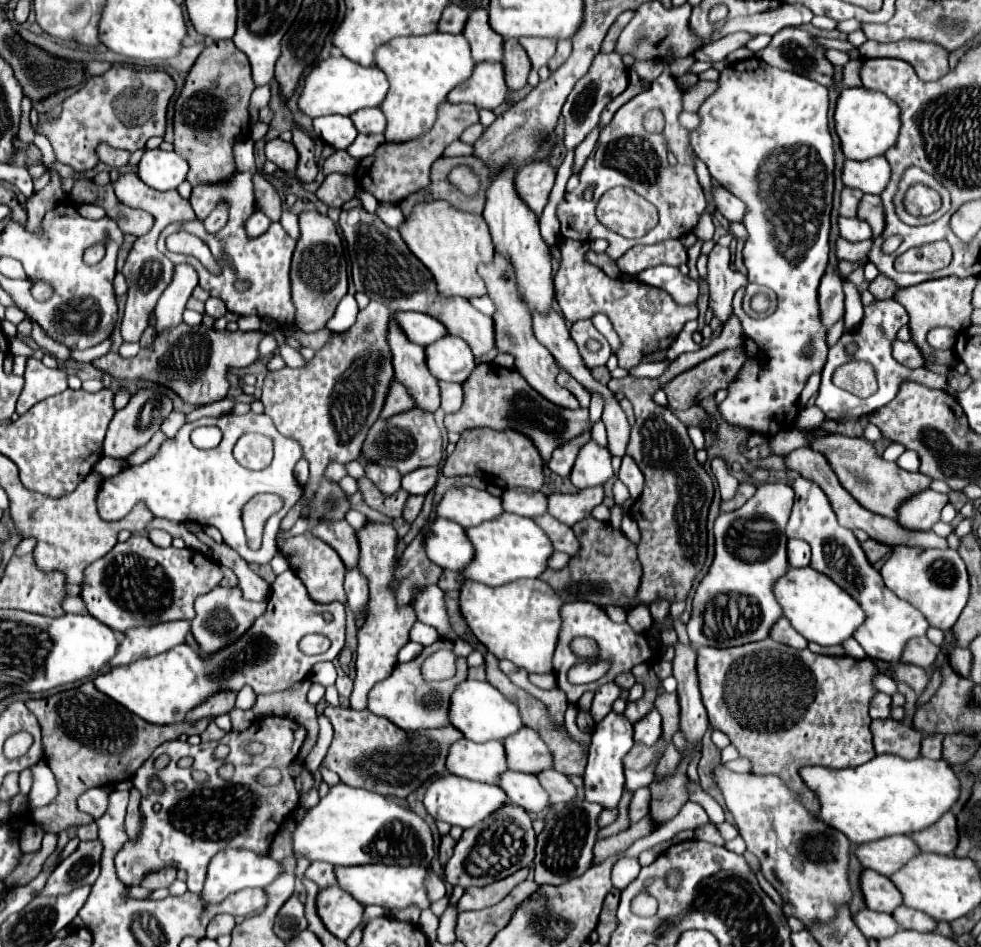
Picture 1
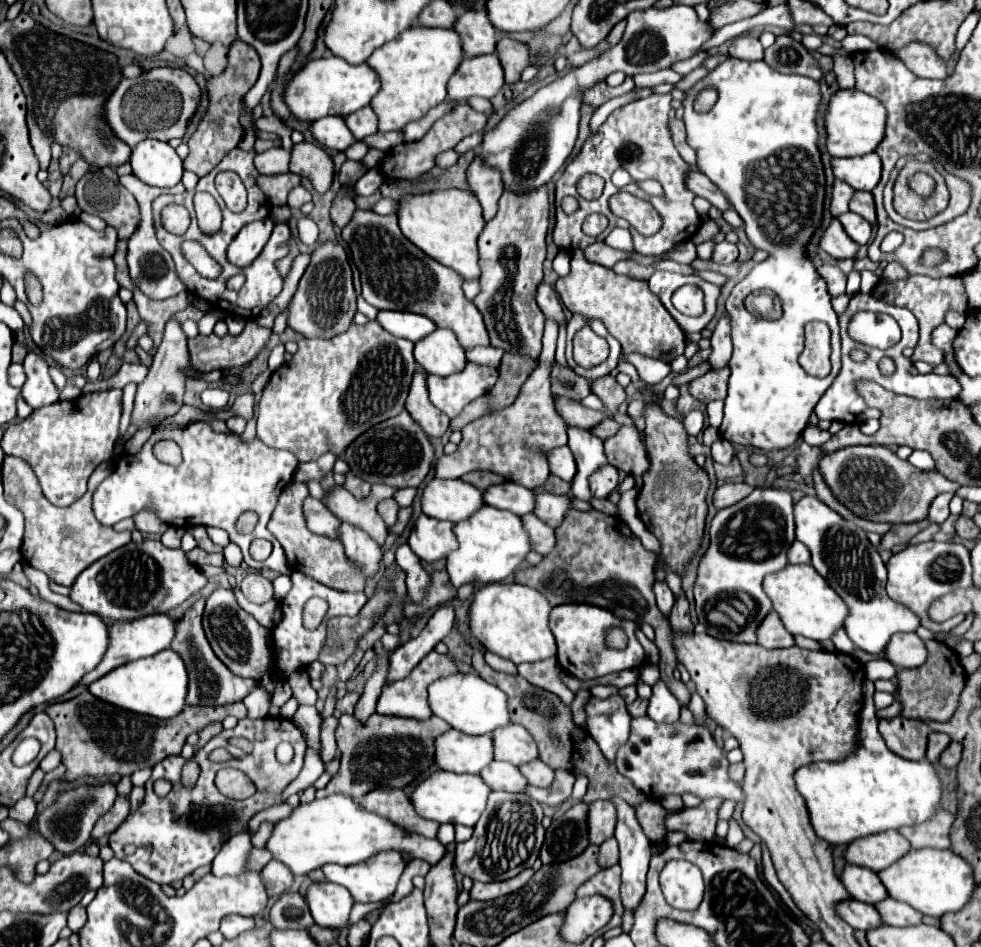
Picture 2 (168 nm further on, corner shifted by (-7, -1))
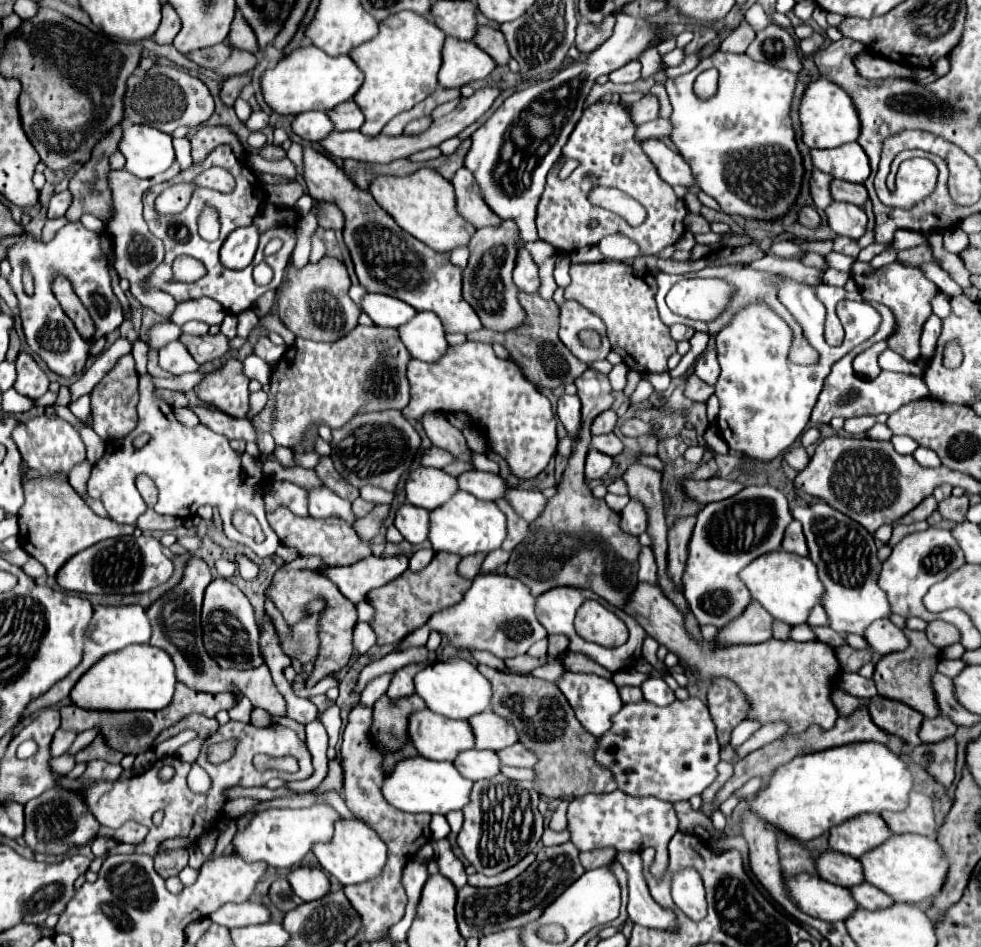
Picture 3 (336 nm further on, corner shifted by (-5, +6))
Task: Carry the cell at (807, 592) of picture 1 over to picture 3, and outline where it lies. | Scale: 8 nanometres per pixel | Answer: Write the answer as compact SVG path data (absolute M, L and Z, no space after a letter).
M783 549L757 557L757 561L751 561L751 565L747 565L739 577L751 591L751 597L759 601L773 615L773 619L785 621L787 625L807 623L809 609L819 605L819 597L823 595L823 585L817 577L817 567L813 561Z

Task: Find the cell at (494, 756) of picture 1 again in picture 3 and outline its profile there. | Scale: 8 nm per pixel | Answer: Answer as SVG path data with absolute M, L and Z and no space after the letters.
M429 709L411 715L407 733L419 755L433 761L453 761L461 751L473 749L475 745L467 721L447 719Z

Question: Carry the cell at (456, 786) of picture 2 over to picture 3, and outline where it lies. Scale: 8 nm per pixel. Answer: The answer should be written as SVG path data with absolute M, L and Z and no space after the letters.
M411 757L399 761L391 773L385 775L383 781L383 797L393 805L395 809L407 811L407 813L449 813L453 809L461 809L469 803L473 781L459 775L459 771L453 767L453 763L441 763L431 761L425 757Z

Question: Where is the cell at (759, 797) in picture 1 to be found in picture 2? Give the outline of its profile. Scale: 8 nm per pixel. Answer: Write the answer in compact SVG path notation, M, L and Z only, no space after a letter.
M649 716L633 718L629 742L617 752L617 770L627 776L647 798L659 800L667 794L691 792L699 798L723 798L745 802L745 792L739 782L729 778L729 762L723 750L715 744L709 728L675 724L657 724Z

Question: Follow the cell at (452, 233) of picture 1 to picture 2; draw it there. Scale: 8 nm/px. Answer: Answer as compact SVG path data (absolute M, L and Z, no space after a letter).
M437 190L431 194L403 196L399 200L399 228L427 256L453 268L463 280L479 280L477 238L485 226L479 200L465 190Z

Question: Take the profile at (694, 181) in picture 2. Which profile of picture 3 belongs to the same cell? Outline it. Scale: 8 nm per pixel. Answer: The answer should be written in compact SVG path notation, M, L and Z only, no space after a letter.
M645 139L641 145L643 151L647 151L647 157L651 157L661 179L665 179L669 185L695 187L695 179L691 177L689 165L675 149L667 147L667 143L663 143L661 139Z

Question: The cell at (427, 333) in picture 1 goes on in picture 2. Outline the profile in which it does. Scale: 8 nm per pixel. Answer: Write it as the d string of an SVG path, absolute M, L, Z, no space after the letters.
M381 310L377 316L377 322L391 332L393 336L401 336L405 340L417 342L423 340L425 336L429 336L437 326L433 324L433 320L429 320L427 316L421 314L413 314L413 312L391 312L391 310Z

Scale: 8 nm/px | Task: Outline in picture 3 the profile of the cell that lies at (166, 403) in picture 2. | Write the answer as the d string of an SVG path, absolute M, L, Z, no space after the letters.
M173 341L159 351L159 365L161 365L161 369L165 369L173 375L191 373L191 371L199 369L199 365L187 353L187 349L181 341Z

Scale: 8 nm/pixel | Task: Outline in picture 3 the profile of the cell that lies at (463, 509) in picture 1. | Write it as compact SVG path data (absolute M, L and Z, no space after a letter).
M417 467L405 479L405 497L411 505L427 511L441 507L457 491L457 479L441 469Z

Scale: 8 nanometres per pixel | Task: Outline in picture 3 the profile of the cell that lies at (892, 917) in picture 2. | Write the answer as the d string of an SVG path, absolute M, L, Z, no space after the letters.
M869 883L855 885L855 889L849 887L849 891L851 891L853 899L857 901L857 905L863 907L863 909L867 909L867 911L877 911L877 909L885 909L885 907L893 905L893 899L889 895L885 895L883 891L875 889Z

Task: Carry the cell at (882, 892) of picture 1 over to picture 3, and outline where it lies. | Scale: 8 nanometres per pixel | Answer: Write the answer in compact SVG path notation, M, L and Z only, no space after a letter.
M831 849L823 851L815 859L815 867L819 869L821 879L835 883L835 885L841 885L841 887L853 887L853 885L859 885L865 881L861 863L857 859L835 853Z

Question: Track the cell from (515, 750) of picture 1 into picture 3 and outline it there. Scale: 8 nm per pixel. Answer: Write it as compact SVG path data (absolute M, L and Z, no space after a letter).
M491 709L471 717L469 725L471 725L471 731L475 733L477 749L497 751L519 741L515 727L507 719L495 715Z

